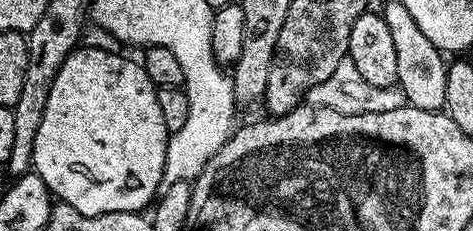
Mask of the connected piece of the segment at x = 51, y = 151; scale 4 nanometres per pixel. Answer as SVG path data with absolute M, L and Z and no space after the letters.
M82 45L70 54L64 65L60 65L60 73L56 73L52 93L48 93L44 121L40 121L40 130L36 133L32 167L46 182L51 196L72 205L72 209L80 213L141 212L155 202L163 186L167 138L164 117L160 114L158 88L148 77L145 66L139 60L137 63L114 51Z

